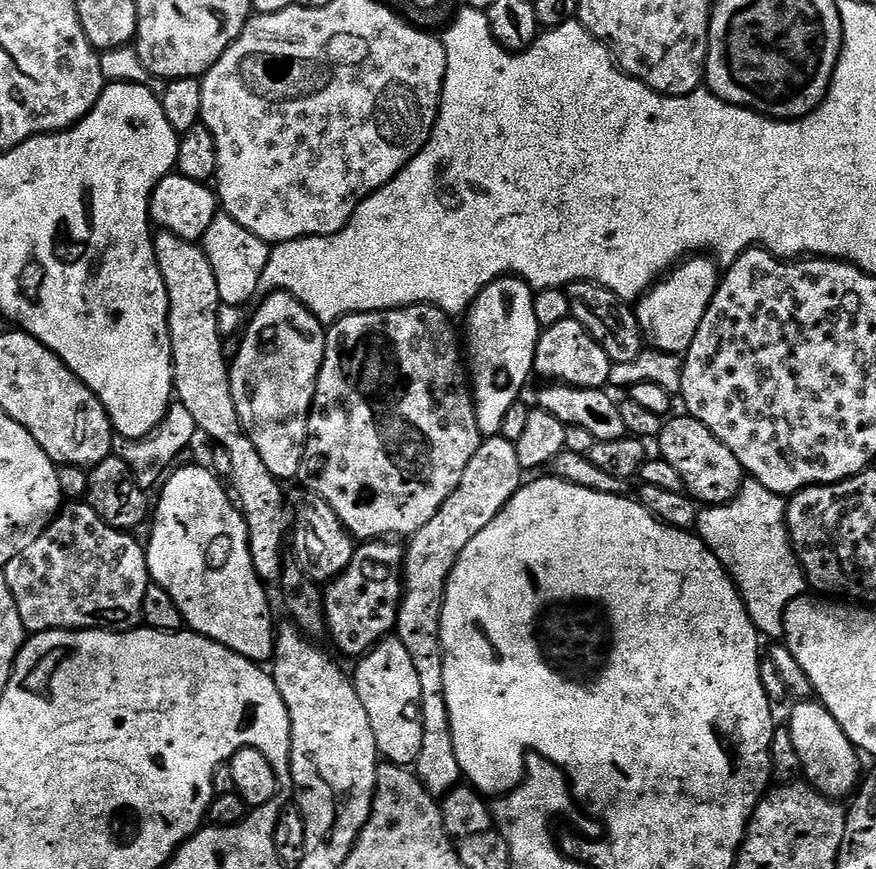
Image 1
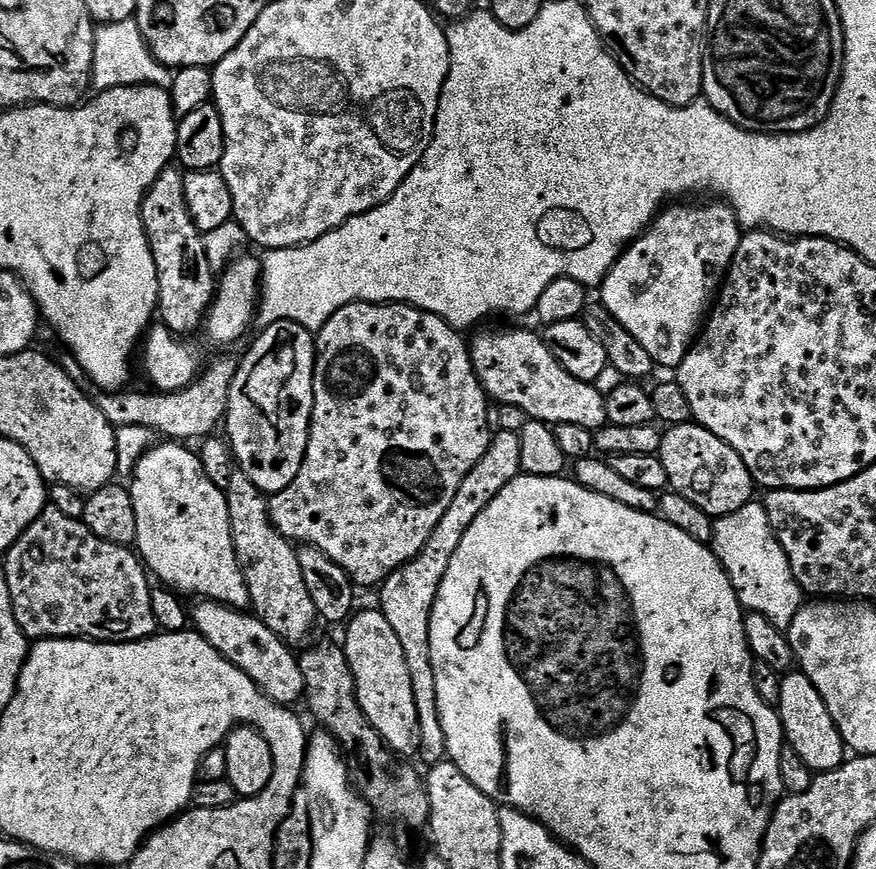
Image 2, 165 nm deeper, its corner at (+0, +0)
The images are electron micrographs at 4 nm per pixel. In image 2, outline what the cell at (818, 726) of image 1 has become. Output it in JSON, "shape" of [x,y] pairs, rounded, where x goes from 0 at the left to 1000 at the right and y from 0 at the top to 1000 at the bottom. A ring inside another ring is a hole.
{"shape":[[[905,771],[892,781],[888,818],[898,860],[909,864],[911,872],[916,872],[920,881],[925,881],[928,891],[950,888],[957,880],[963,878],[966,873],[963,850],[959,848],[952,826],[947,826],[947,817],[938,799],[934,799],[929,785],[918,772]]]}

